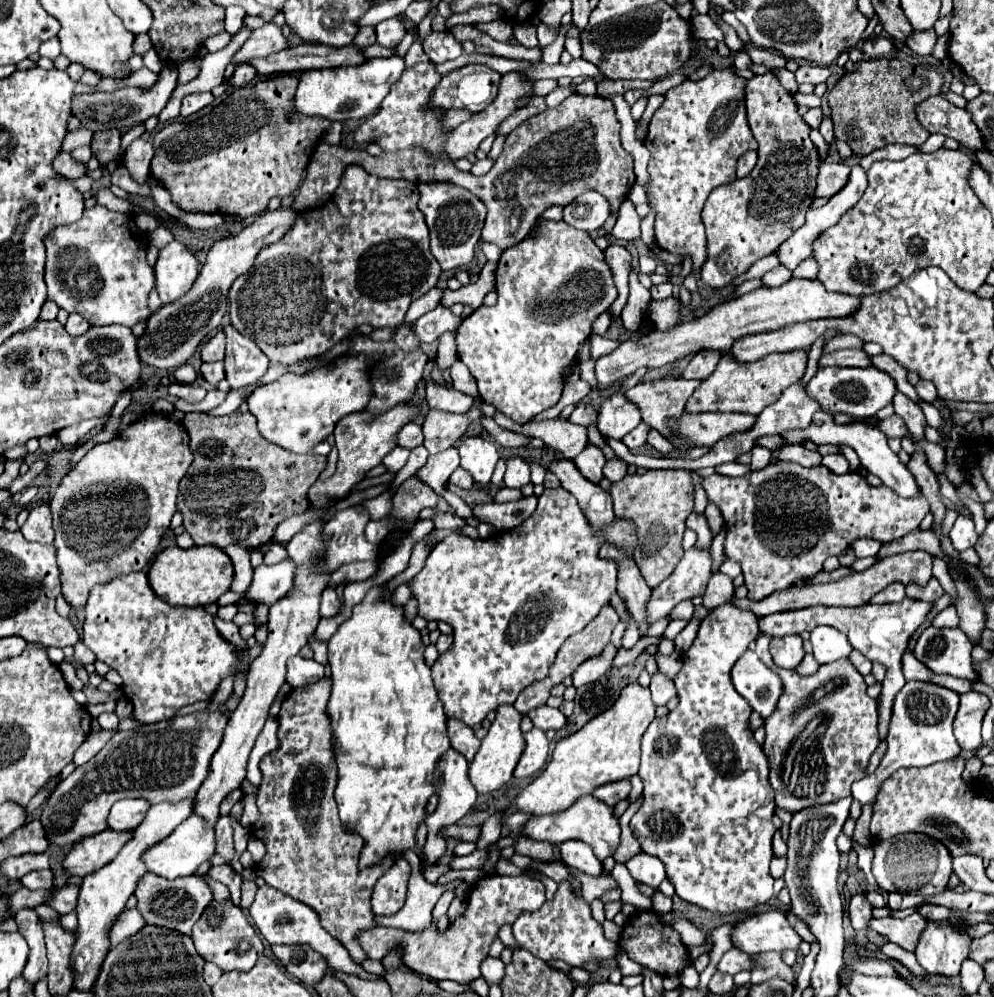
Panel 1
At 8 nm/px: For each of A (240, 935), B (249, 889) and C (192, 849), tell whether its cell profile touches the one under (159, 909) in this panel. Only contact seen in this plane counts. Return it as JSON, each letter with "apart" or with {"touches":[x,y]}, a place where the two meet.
{"A":{"touches":[200,916]},"B":"apart","C":{"touches":[168,878]}}

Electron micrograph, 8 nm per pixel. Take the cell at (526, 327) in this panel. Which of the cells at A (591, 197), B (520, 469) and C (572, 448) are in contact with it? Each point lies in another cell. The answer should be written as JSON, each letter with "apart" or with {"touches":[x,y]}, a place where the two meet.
{"A":{"touches":[574,226]},"B":"apart","C":{"touches":[511,418]}}

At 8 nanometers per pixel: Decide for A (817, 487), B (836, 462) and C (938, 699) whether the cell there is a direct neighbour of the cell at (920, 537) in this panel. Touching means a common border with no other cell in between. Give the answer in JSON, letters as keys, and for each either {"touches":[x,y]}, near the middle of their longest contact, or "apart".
{"A":{"touches":[901,538]},"B":"apart","C":"apart"}

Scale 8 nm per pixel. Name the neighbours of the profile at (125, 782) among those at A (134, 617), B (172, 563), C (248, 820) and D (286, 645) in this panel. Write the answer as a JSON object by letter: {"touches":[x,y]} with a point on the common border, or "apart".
{"A":{"touches":[158,721]},"B":"apart","C":"apart","D":{"touches":[216,748]}}

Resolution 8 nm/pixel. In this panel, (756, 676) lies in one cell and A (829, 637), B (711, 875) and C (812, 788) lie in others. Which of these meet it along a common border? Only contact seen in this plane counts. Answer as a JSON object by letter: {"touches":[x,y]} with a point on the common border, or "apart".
{"A":"apart","B":{"touches":[733,683]},"C":{"touches":[775,674]}}

